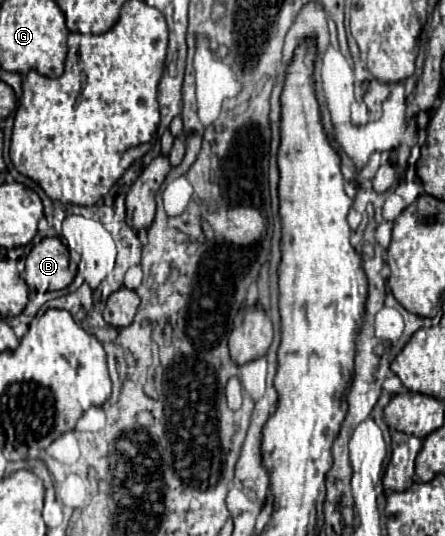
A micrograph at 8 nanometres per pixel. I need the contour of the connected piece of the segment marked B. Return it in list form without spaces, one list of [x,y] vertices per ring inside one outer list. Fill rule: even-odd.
[[[47,237],[31,249],[23,279],[39,293],[65,289],[73,281],[73,273],[69,271],[69,251],[61,239]]]

